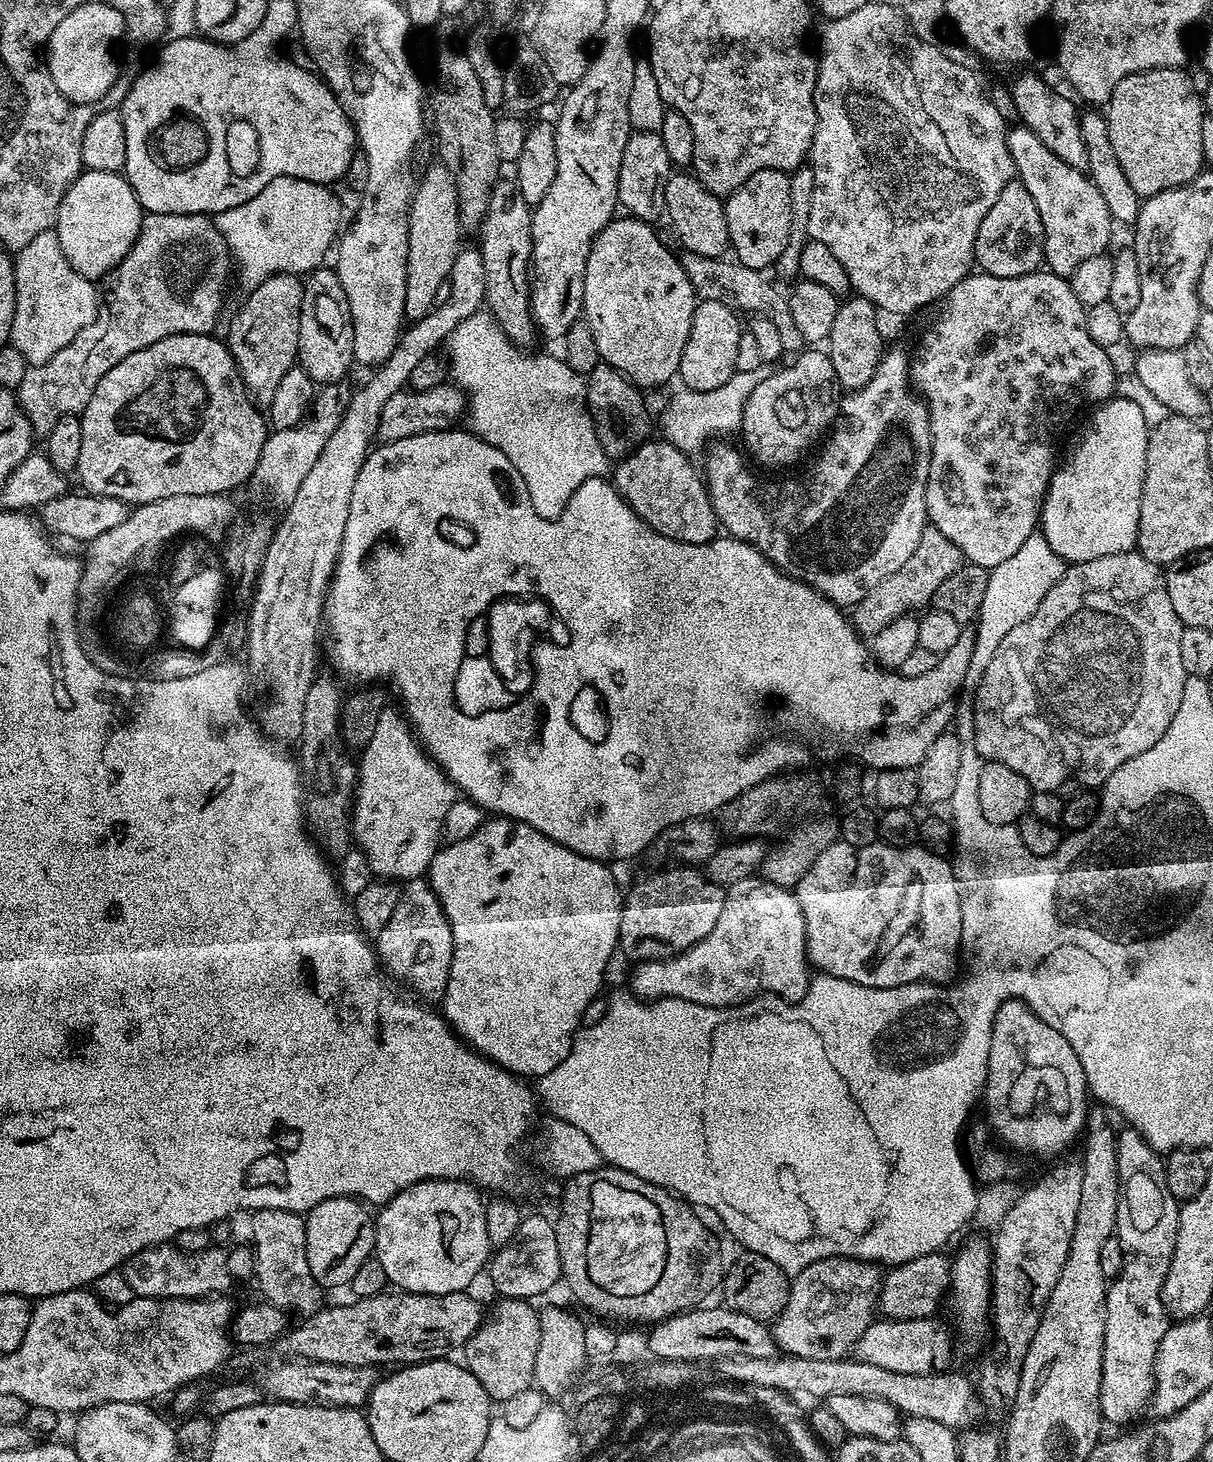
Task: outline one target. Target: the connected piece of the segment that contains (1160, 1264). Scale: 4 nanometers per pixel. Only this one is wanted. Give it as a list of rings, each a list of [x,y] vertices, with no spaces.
[[[1124,1126],[1116,1137],[1116,1173],[1120,1179],[1120,1201],[1116,1211],[1115,1239],[1122,1246],[1124,1261],[1122,1270],[1115,1280],[1108,1284],[1106,1298],[1106,1322],[1104,1323],[1104,1345],[1102,1346],[1102,1386],[1100,1387],[1100,1414],[1105,1421],[1112,1424],[1131,1425],[1136,1415],[1143,1408],[1149,1407],[1152,1399],[1154,1378],[1154,1358],[1158,1350],[1158,1342],[1162,1342],[1162,1334],[1166,1334],[1170,1323],[1167,1310],[1164,1309],[1162,1286],[1166,1282],[1166,1274],[1170,1270],[1170,1262],[1174,1258],[1174,1242],[1178,1238],[1180,1225],[1180,1204],[1174,1194],[1166,1186],[1164,1177],[1164,1160],[1161,1153],[1156,1152],[1142,1138],[1136,1128]]]

